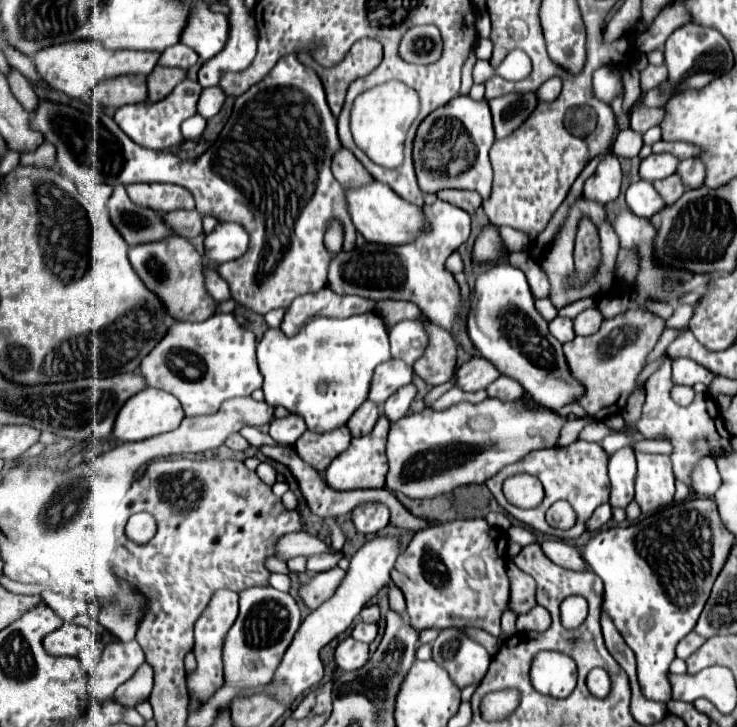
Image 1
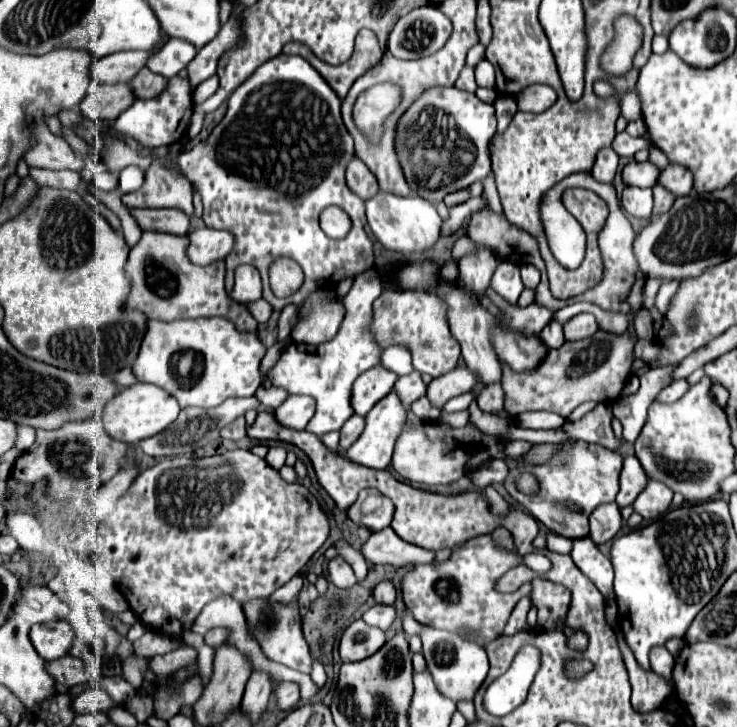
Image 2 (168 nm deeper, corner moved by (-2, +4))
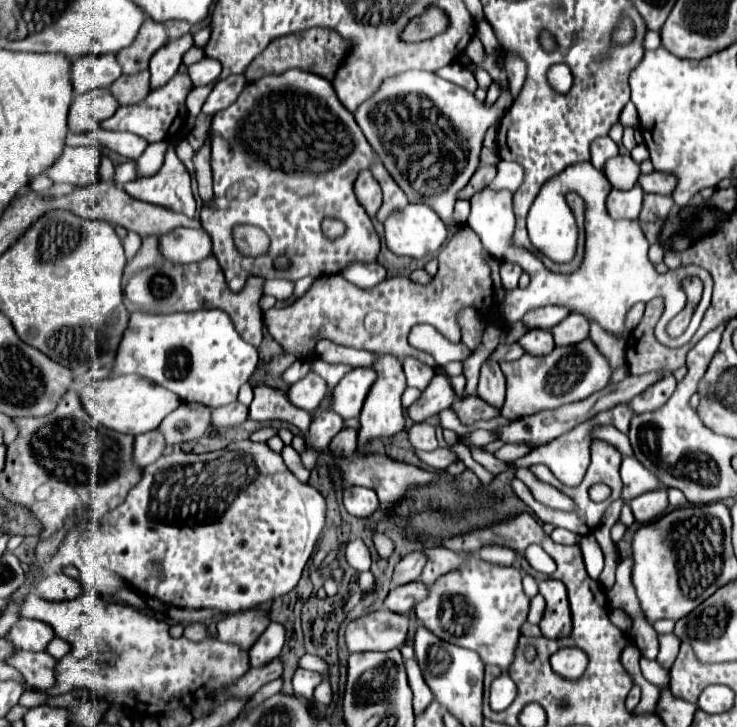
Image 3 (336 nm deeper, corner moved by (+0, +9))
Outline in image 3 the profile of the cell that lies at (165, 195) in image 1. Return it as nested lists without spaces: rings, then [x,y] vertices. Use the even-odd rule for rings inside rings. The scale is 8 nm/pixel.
[[[169,143],[165,153],[165,163],[157,175],[147,179],[133,179],[125,183],[123,189],[139,201],[163,205],[171,211],[185,213],[191,219],[195,215],[191,177],[175,153],[175,143]]]

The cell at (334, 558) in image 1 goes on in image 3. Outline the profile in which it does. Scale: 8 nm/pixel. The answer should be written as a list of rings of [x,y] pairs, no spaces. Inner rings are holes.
[[[425,547],[423,553],[427,555],[427,563],[423,569],[423,583],[433,583],[439,575],[465,563],[465,555],[459,555],[445,547]]]

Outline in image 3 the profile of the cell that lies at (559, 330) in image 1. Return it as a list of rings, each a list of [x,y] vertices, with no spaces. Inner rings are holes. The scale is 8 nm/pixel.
[[[529,329],[519,339],[519,343],[523,343],[523,349],[527,353],[535,353],[535,355],[545,355],[547,351],[553,351],[553,347],[555,347],[553,335],[547,329]]]

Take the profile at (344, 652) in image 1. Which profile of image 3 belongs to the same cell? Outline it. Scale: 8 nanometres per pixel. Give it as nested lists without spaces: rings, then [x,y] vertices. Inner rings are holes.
[[[379,609],[353,619],[345,629],[349,653],[355,651],[389,651],[401,647],[409,629],[407,615],[395,615]]]

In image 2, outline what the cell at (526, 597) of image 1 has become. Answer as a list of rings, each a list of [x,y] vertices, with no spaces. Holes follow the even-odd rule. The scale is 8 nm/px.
[[[533,580],[531,592],[533,606],[539,610],[537,626],[543,630],[557,628],[565,624],[565,612],[569,608],[569,590],[561,588],[561,584],[553,584],[549,580]]]

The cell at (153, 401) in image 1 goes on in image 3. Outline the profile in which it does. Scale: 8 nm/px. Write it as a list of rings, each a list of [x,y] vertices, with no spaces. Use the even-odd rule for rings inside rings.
[[[121,375],[121,377],[111,377],[111,379],[101,379],[89,383],[81,391],[81,401],[87,413],[101,423],[107,429],[113,429],[117,433],[127,433],[127,435],[141,435],[147,431],[153,431],[159,427],[159,423],[175,411],[175,407],[181,405],[181,399],[153,383],[151,379],[137,377],[137,375]]]

